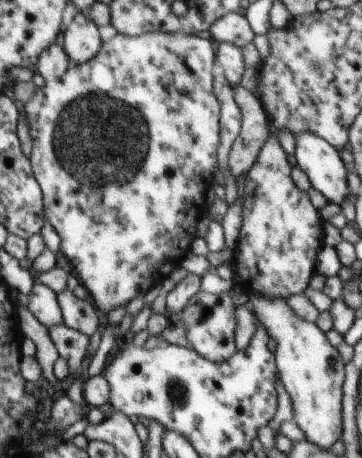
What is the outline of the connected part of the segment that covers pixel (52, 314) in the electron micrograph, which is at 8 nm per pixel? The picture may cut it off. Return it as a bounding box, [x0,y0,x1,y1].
[28,284,65,329]

